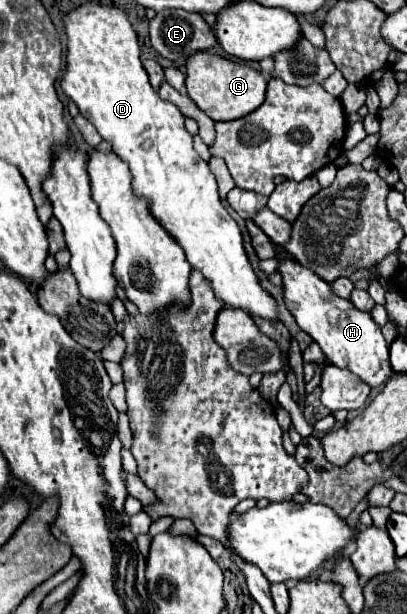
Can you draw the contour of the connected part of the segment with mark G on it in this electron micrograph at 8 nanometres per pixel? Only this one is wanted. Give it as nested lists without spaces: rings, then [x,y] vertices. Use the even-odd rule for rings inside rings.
[[[199,52],[187,58],[187,94],[189,98],[215,122],[227,122],[247,116],[251,110],[257,110],[265,100],[267,80],[261,72],[243,62],[233,62],[209,52]]]

